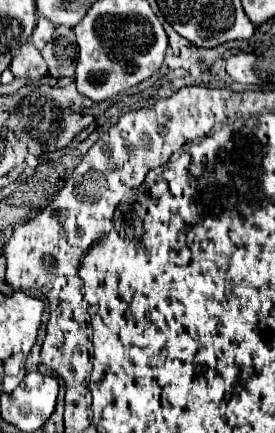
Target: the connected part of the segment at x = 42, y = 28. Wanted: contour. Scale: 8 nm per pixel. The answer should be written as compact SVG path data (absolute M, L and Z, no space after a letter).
M40 16L40 18L38 18L38 24L36 24L36 28L34 28L34 34L32 34L32 44L34 44L38 50L42 50L42 48L46 46L46 42L52 38L54 30L56 30L56 26L54 26L50 20L44 20L44 16Z

